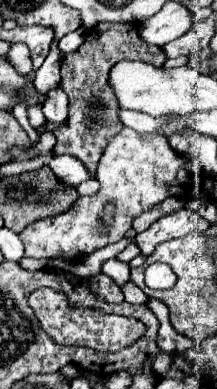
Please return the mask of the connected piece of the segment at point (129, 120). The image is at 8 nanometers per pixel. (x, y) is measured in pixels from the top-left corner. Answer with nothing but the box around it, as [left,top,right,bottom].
[120,110,176,134]

